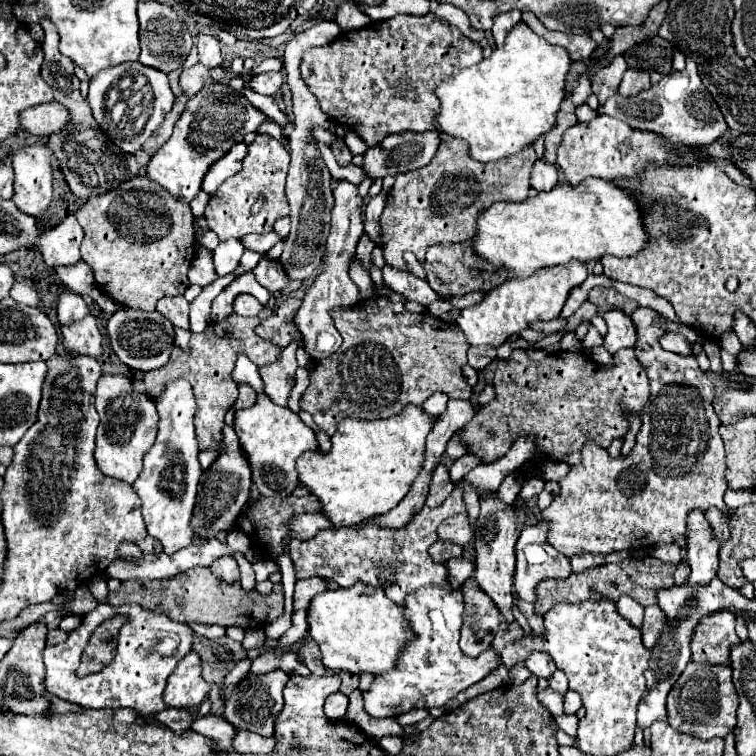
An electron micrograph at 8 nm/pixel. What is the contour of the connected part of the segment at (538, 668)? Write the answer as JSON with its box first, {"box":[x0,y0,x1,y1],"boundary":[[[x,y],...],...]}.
{"box":[525,653,555,677],"boundary":[[[535,653],[535,655],[529,655],[525,659],[525,667],[537,675],[537,677],[551,677],[555,673],[555,665],[553,665],[553,659],[549,655],[541,655],[541,653]]]}

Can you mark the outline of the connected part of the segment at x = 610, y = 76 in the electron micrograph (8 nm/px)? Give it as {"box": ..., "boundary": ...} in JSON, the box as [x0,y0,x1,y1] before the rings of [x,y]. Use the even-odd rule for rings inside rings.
{"box":[591,55,627,103],"boundary":[[[617,55],[607,67],[603,67],[599,73],[597,73],[597,79],[592,79],[591,88],[592,92],[597,95],[599,103],[605,103],[611,95],[617,93],[617,87],[621,83],[621,77],[627,69],[627,63],[623,59],[623,55]]]}

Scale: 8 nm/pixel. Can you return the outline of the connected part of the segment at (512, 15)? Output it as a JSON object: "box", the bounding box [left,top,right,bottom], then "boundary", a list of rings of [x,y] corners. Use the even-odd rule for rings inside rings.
{"box":[491,11,521,47],"boundary":[[[507,11],[507,13],[497,13],[493,17],[493,27],[491,27],[491,33],[495,37],[495,43],[497,47],[503,45],[509,29],[513,29],[515,23],[521,21],[521,11]]]}

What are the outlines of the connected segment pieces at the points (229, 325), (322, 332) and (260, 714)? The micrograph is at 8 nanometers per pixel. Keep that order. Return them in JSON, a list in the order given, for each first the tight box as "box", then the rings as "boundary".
[{"box":[145,313,281,449],"boundary":[[[231,313],[223,321],[209,323],[207,329],[199,335],[191,335],[191,351],[183,351],[181,347],[173,345],[171,359],[161,369],[155,369],[151,373],[145,373],[145,391],[149,397],[159,397],[165,383],[173,379],[187,379],[193,387],[195,399],[197,399],[197,413],[195,413],[195,433],[199,441],[199,449],[223,449],[223,427],[225,427],[225,413],[233,407],[233,403],[239,397],[239,387],[231,379],[231,371],[235,367],[235,359],[243,353],[247,355],[257,367],[265,367],[271,363],[277,363],[281,357],[281,347],[261,339],[255,333],[255,327],[261,323],[259,317],[241,317],[237,313]]]},{"box":[297,179,363,359],"boundary":[[[341,179],[335,183],[333,189],[335,197],[335,207],[331,211],[331,233],[327,237],[327,251],[325,251],[325,269],[321,275],[317,275],[315,283],[303,297],[303,305],[297,311],[297,327],[303,335],[303,347],[309,353],[311,359],[325,359],[331,353],[335,353],[341,345],[341,335],[333,323],[331,309],[335,307],[349,307],[361,301],[355,283],[349,279],[347,269],[349,269],[349,259],[355,253],[355,245],[359,237],[363,235],[363,197],[357,193],[357,185]]]},{"box":[223,669,289,735],"boundary":[[[275,669],[271,673],[265,675],[257,675],[257,677],[247,677],[241,681],[241,685],[233,691],[225,695],[225,711],[223,717],[235,725],[237,729],[249,729],[255,731],[259,735],[273,735],[273,721],[277,717],[277,713],[283,709],[283,687],[285,681],[289,681],[289,675],[283,673],[281,669]]]}]

